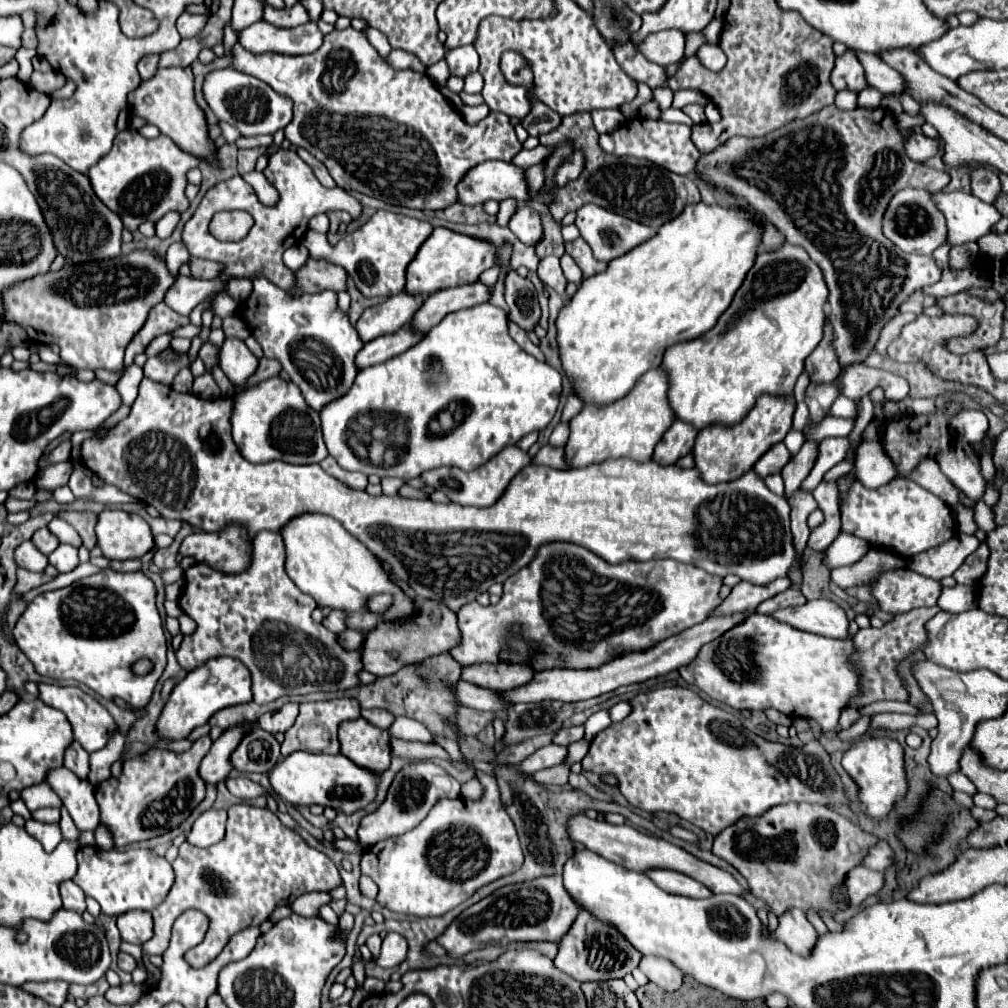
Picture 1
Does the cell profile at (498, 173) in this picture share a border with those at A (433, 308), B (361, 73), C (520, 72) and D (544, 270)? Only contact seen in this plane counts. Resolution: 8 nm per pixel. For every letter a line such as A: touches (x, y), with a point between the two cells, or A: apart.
A: apart
B: touches (472, 168)
C: apart
D: apart

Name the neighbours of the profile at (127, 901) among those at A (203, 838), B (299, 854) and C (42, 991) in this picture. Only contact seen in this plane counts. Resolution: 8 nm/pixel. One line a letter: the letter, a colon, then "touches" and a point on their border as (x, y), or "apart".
A: apart
B: touches (169, 889)
C: apart

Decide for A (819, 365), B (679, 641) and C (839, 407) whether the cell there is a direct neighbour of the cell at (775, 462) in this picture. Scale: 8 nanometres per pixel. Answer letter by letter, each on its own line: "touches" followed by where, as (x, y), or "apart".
A: apart
B: apart
C: apart

